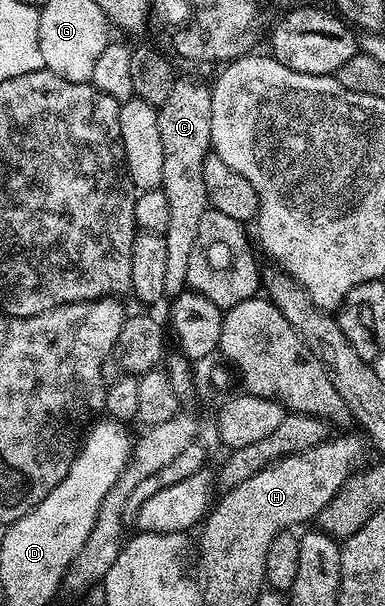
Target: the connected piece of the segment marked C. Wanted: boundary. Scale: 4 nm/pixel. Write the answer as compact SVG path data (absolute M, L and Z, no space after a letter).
M176 78L172 91L169 92L165 105L158 107L157 129L161 129L161 153L165 153L165 169L163 170L162 189L165 197L169 197L169 225L162 232L167 249L167 264L165 268L165 296L174 297L187 287L189 273L189 253L193 249L193 240L197 238L197 225L201 222L201 213L209 210L207 194L205 193L205 177L203 166L205 157L212 150L211 145L211 87L198 83L195 79Z

